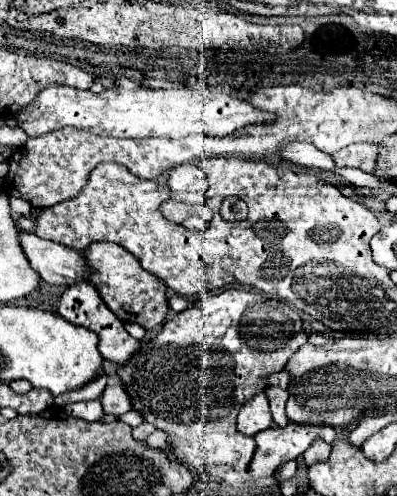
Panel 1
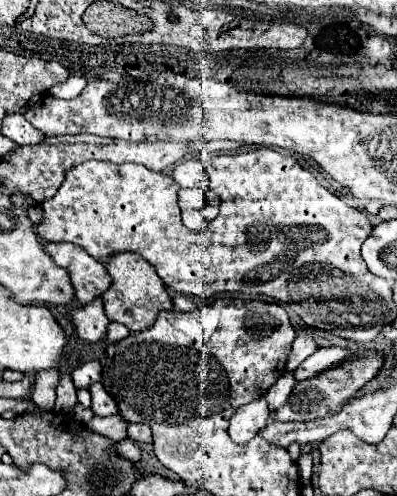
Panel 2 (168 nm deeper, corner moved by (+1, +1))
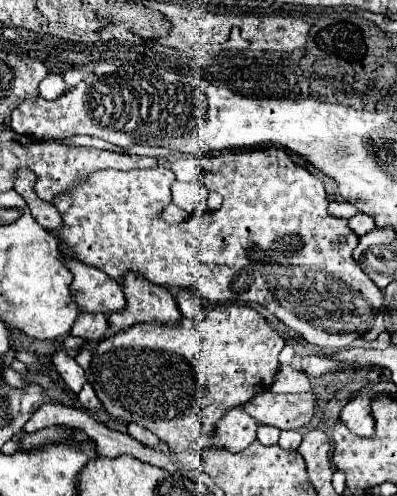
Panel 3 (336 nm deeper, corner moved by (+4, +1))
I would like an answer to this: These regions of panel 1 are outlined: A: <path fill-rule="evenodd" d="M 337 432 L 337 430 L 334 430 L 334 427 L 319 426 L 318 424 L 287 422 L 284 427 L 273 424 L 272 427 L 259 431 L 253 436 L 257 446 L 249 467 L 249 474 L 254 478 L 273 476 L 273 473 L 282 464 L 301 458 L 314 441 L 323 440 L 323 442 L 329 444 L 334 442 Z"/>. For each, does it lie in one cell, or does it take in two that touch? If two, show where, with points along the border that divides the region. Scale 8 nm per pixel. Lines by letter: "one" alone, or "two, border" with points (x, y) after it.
A: one

